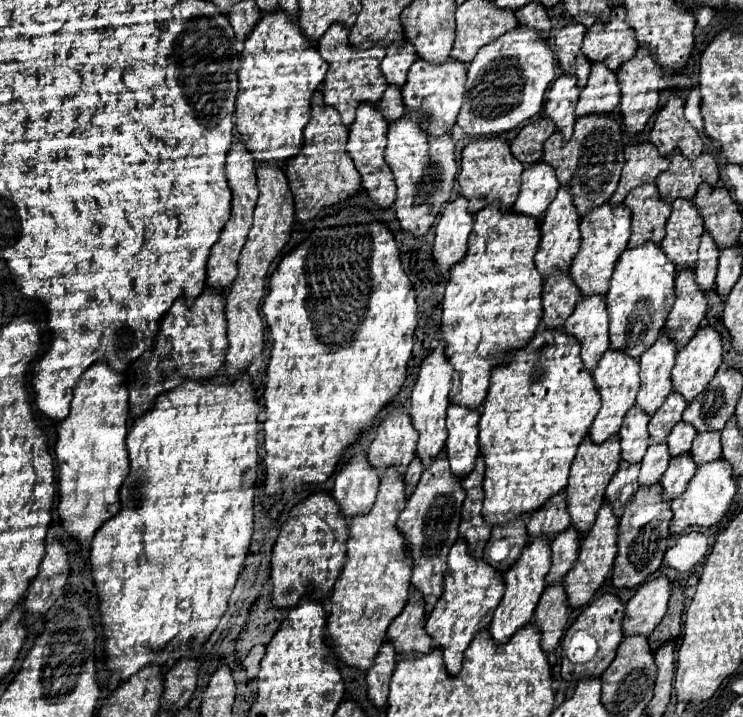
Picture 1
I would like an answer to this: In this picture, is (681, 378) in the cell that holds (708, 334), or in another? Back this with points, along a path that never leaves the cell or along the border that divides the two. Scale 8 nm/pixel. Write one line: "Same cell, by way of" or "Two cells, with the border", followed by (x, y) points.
Same cell, by way of (685, 376)

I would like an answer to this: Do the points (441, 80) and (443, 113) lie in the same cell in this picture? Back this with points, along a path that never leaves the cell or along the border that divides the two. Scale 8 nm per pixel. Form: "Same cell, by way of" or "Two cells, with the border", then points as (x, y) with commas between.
Same cell, by way of (443, 111)

